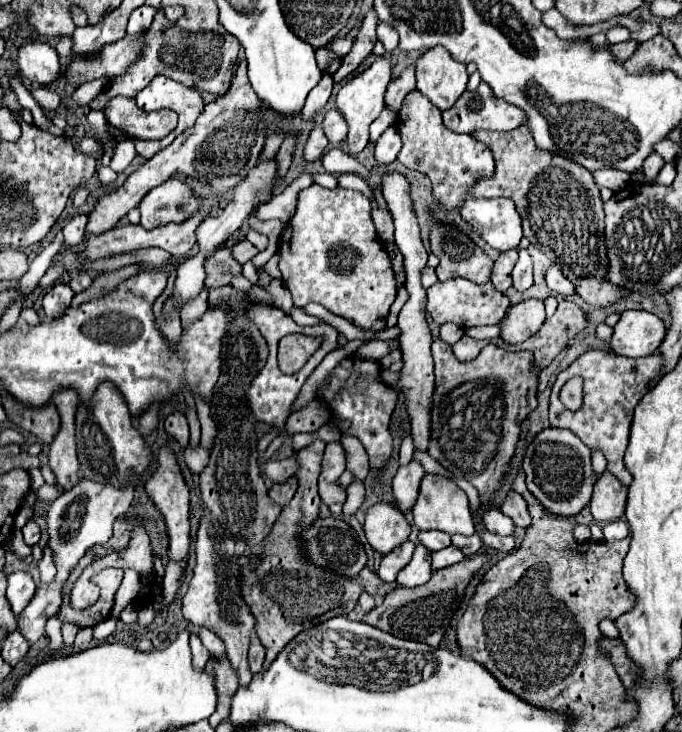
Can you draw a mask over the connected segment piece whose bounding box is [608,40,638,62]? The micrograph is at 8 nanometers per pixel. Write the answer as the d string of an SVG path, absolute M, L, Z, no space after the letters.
M628 40L628 42L620 42L620 44L612 44L612 46L608 46L608 50L610 50L610 54L612 54L616 60L624 62L624 60L628 58L628 54L636 50L636 46L638 46L638 42Z

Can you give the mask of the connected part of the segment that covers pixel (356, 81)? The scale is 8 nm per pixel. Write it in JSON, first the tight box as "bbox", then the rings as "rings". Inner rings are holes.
{"bbox":[336,54,392,154],"rings":[[[388,54],[382,58],[376,58],[376,62],[360,76],[348,80],[336,94],[336,108],[340,110],[340,114],[344,116],[346,124],[348,124],[348,154],[360,154],[368,140],[370,140],[370,124],[380,116],[382,108],[384,108],[384,92],[386,92],[386,84],[392,80],[392,64],[388,62]]]}

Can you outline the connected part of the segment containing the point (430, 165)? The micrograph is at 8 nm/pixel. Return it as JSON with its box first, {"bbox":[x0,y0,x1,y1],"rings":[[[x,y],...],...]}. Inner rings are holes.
{"bbox":[396,90,494,210],"rings":[[[418,90],[410,92],[400,108],[396,130],[402,136],[402,150],[398,162],[410,170],[418,170],[432,180],[432,196],[446,208],[456,210],[464,200],[466,192],[482,178],[494,176],[494,158],[486,144],[474,140],[468,134],[456,134],[444,128],[440,110],[422,96]]]}

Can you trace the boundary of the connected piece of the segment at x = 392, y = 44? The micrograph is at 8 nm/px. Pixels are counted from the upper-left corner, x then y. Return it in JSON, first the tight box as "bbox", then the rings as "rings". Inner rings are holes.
{"bbox":[378,24,398,54],"rings":[[[378,24],[378,40],[384,44],[384,50],[390,54],[396,50],[398,46],[398,32],[394,28],[390,28],[388,24]]]}

